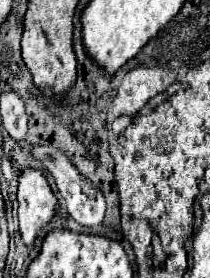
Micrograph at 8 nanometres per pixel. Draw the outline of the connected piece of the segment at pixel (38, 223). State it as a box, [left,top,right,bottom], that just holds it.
[18,170,58,246]

